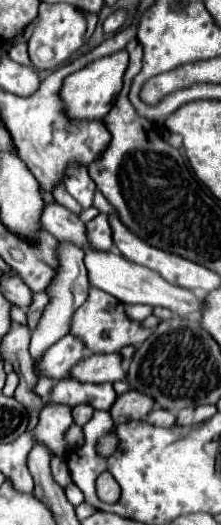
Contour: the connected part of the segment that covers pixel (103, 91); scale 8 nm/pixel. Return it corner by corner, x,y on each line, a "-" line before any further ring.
117,51
113,55
101,57
87,67
71,73
65,77
63,87
61,87
61,101
63,101
63,111
69,119
101,119
105,117
105,111
111,109
117,91
121,91
121,81
123,73
129,65
129,55
127,51

